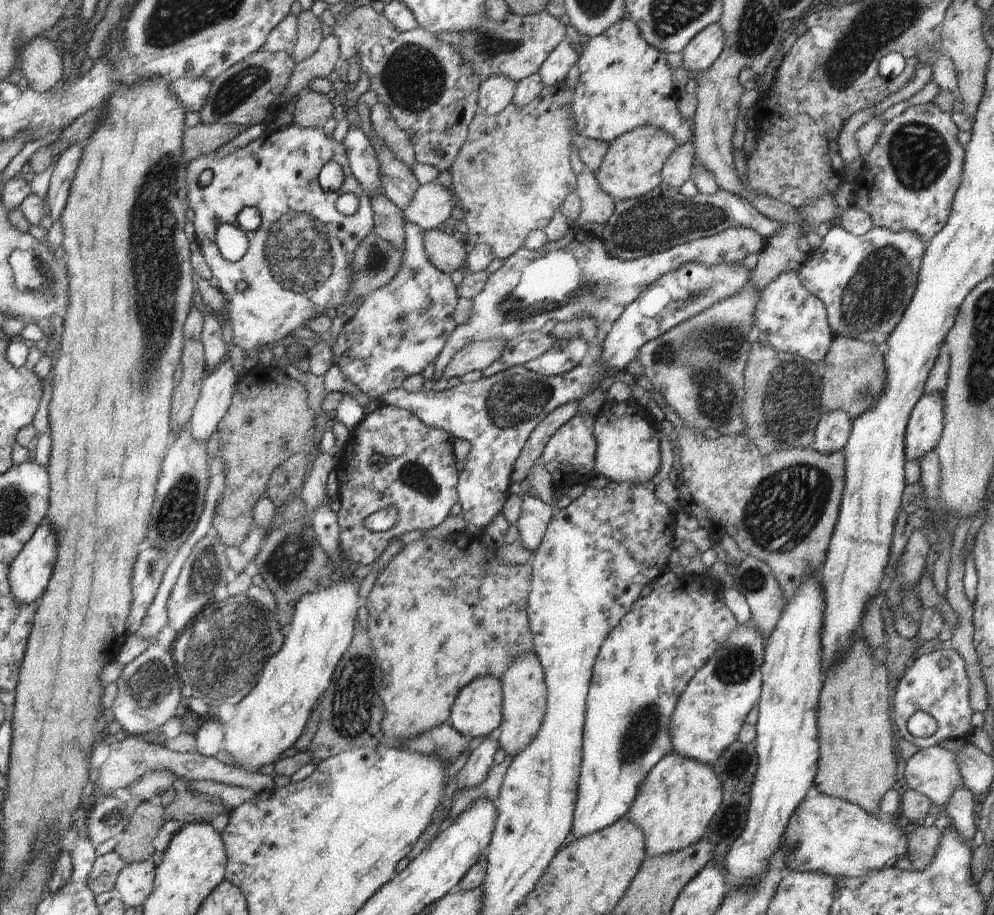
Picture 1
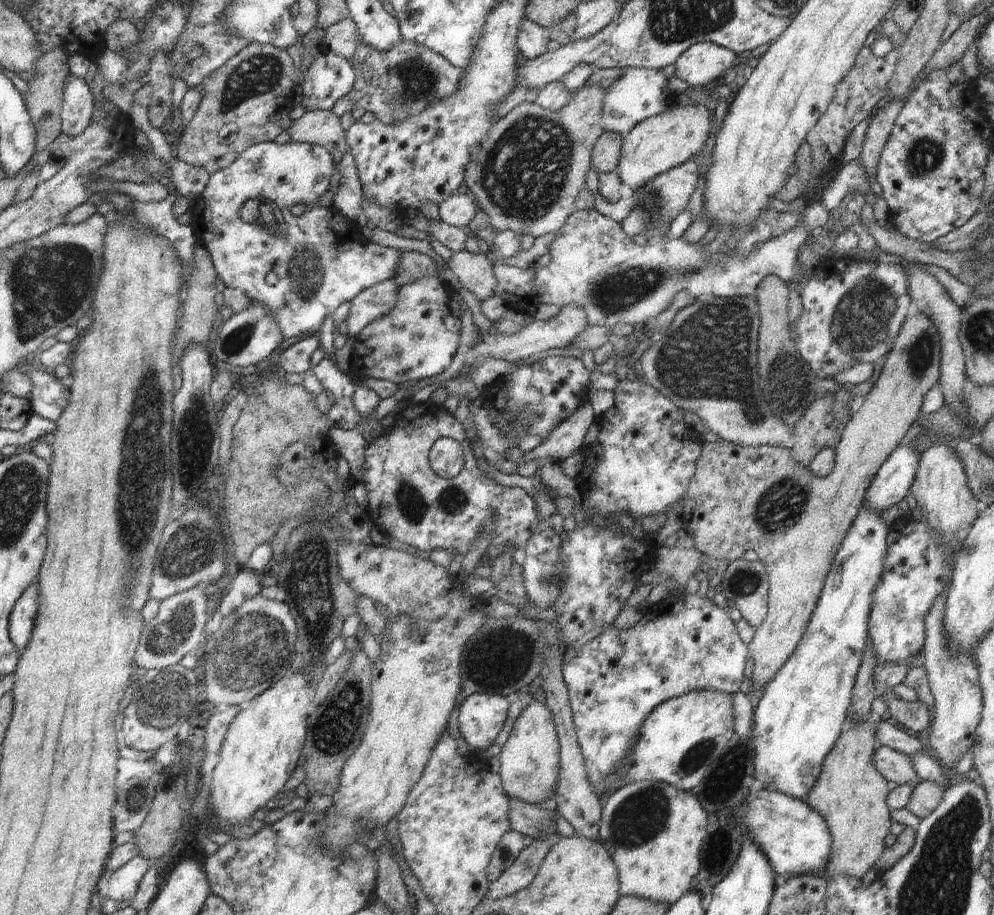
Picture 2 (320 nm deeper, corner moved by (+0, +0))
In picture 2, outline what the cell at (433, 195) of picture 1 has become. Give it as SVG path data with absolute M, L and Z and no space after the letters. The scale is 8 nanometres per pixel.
M459 193L447 198L438 206L442 222L465 230L468 230L468 224L474 220L479 210L472 196Z

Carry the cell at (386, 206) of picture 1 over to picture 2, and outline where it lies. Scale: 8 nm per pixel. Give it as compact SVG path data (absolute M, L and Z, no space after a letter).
M399 251L399 253L401 254L401 261L397 265L397 275L392 278L399 287L424 277L440 278L438 265L428 255L416 251Z

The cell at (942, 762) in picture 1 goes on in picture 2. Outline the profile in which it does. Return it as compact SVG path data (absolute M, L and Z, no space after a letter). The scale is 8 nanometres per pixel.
M878 746L873 754L873 763L888 782L892 780L899 785L916 786L922 781L914 772L913 761L910 757L890 747Z

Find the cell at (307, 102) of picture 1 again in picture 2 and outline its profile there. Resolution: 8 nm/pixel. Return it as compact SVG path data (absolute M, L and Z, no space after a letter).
M331 110L306 111L300 118L292 120L287 132L294 142L324 147L336 164L345 154L351 154L340 117Z

